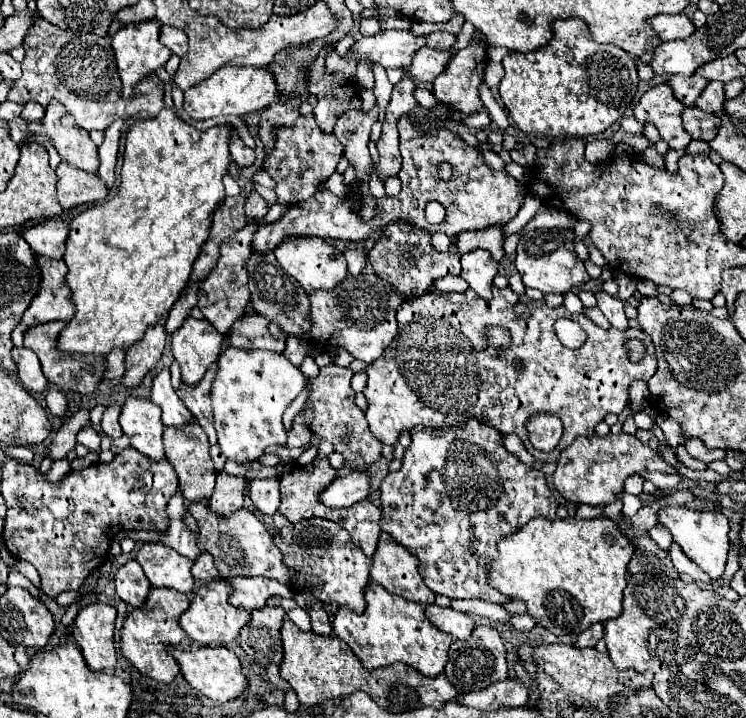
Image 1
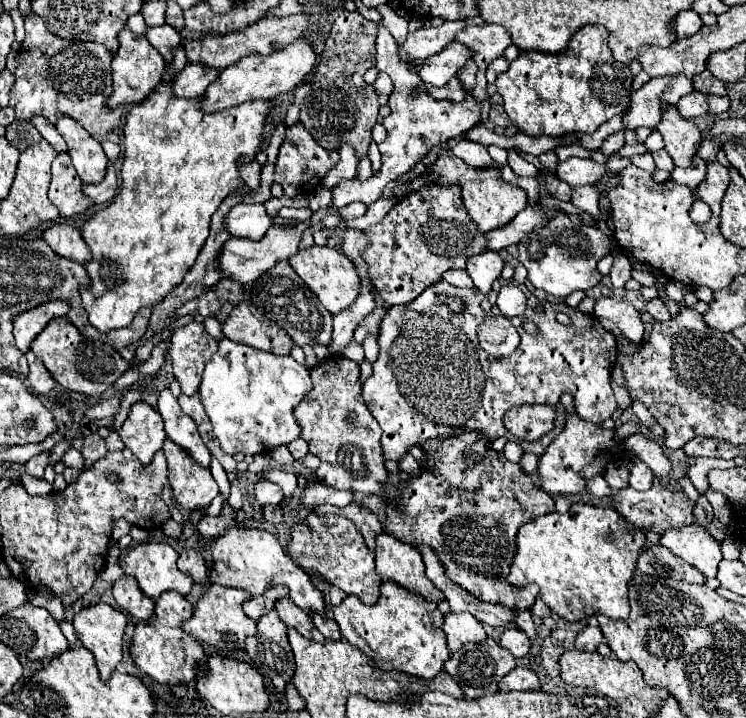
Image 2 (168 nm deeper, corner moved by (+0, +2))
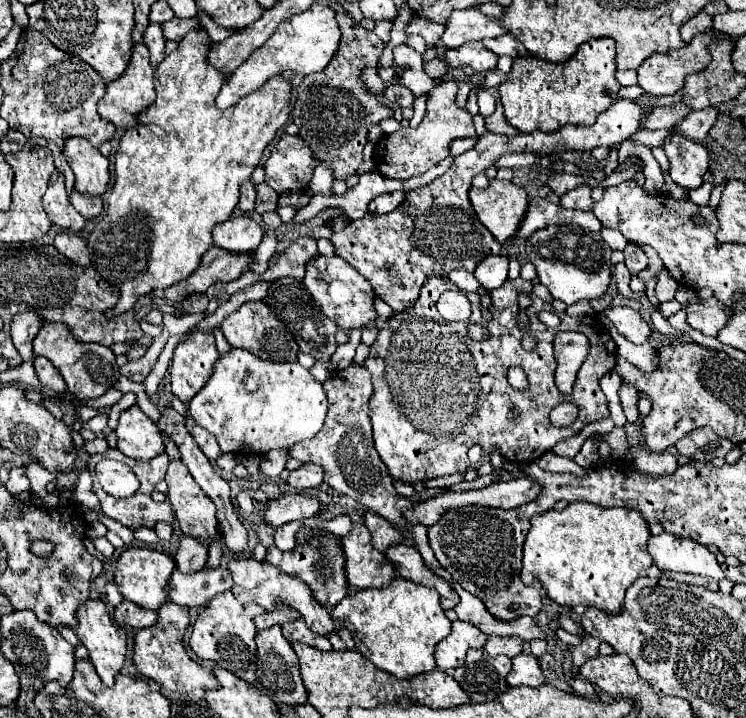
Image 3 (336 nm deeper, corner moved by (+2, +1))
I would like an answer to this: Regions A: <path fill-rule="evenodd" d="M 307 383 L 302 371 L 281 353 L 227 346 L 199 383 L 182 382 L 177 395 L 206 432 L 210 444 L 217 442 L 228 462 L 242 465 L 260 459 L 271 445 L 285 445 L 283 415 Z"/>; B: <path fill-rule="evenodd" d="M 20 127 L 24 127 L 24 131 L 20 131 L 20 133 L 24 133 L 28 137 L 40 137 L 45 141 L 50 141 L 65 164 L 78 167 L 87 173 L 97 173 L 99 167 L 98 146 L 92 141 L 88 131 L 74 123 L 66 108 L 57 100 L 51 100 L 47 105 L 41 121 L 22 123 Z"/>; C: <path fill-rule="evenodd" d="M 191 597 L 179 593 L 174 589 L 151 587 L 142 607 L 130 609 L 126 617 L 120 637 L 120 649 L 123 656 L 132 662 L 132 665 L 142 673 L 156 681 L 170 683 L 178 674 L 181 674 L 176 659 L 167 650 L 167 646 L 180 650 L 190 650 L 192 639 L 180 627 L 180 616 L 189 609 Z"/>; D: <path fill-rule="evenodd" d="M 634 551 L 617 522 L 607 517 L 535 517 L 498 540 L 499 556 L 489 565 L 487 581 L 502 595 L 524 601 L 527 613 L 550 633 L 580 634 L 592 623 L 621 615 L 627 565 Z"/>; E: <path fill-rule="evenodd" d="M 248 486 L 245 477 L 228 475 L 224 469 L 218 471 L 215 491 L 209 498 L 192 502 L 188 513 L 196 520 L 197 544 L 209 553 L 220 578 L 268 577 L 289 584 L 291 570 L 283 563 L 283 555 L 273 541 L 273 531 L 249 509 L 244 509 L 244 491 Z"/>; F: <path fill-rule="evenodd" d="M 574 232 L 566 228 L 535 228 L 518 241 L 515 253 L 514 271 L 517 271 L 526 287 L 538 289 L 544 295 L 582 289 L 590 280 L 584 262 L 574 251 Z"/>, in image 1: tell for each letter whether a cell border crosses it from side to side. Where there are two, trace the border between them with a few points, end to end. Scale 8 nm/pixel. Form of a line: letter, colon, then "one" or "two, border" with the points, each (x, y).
A: two, border (217, 359), (217, 370), (210, 387), (210, 406), (216, 441)
B: one
C: one
D: one
E: two, border (209, 498), (209, 506), (219, 516), (227, 516), (243, 506)
F: one

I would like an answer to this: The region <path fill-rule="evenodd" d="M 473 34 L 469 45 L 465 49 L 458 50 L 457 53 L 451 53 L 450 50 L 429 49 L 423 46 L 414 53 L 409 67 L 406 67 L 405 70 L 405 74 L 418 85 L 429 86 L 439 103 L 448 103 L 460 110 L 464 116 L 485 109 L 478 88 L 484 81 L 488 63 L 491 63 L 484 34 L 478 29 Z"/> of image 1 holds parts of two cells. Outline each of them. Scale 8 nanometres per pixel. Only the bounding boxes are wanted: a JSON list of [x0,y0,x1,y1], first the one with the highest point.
[[429,29,491,116],[405,46,451,86]]

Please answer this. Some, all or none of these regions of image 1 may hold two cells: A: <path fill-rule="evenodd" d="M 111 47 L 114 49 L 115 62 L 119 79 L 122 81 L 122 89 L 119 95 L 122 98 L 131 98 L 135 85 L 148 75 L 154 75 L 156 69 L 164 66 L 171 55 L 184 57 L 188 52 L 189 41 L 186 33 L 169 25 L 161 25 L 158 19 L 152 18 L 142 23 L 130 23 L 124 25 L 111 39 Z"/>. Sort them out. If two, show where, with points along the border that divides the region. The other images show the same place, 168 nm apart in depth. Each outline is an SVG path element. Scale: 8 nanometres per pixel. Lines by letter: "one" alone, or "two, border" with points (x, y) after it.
A: two, border (163, 25), (159, 30), (158, 38), (172, 53)

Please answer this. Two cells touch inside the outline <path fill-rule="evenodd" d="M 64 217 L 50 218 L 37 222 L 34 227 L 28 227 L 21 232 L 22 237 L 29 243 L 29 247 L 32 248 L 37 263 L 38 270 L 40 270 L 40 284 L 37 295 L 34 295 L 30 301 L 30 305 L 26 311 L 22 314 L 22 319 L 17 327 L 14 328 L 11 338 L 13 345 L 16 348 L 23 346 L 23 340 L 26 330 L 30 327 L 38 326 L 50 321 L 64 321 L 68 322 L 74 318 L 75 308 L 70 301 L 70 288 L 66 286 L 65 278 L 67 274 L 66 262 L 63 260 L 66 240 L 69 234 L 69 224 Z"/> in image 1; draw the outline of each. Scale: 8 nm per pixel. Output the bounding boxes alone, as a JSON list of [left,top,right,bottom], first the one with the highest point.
[[21,217,69,260],[11,256,75,348]]

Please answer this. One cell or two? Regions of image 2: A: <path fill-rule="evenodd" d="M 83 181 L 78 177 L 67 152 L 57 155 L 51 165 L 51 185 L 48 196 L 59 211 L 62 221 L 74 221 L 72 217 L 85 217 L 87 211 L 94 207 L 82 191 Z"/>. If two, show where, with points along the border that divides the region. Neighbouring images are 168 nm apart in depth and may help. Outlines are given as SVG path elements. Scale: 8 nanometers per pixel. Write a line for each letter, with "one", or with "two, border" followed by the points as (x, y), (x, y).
A: one

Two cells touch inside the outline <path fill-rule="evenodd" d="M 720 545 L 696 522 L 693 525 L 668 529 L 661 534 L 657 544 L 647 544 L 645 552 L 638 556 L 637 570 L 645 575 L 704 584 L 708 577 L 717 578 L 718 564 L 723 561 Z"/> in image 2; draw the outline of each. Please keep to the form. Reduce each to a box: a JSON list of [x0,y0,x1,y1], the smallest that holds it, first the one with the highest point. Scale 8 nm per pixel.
[[657,522,723,578],[637,544,707,584]]

